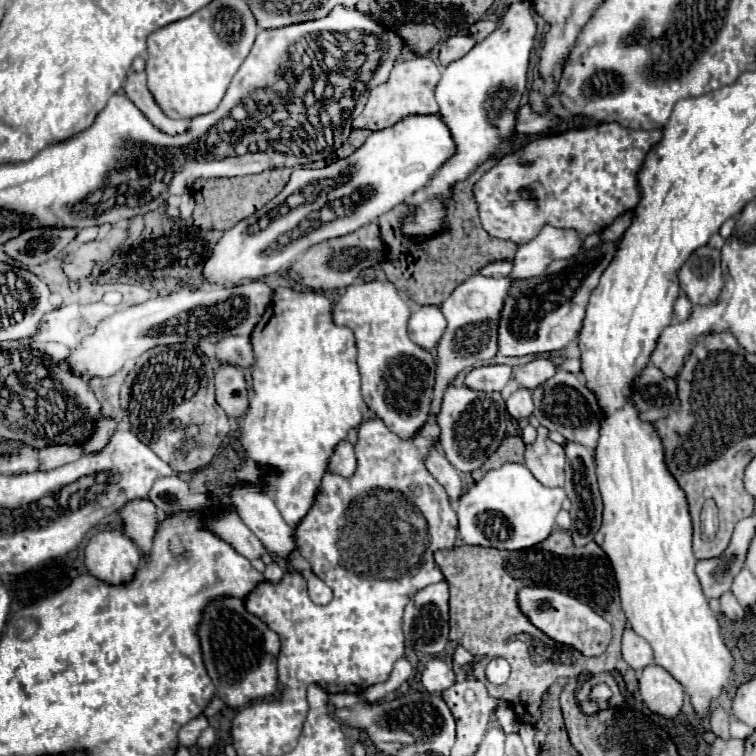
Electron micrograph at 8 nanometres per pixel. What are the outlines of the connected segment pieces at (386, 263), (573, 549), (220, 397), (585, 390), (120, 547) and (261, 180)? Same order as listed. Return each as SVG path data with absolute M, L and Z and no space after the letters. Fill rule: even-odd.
M499 158L487 160L479 172L469 176L463 184L457 184L455 196L449 200L449 230L439 234L433 240L427 240L423 244L411 244L411 240L399 236L397 222L409 212L407 204L399 204L399 208L393 208L391 212L383 214L379 218L379 230L381 230L381 242L385 244L385 260L381 262L381 270L385 272L387 280L397 286L397 290L415 304L435 304L441 306L441 302L463 282L467 282L473 274L477 274L483 266L499 260L513 260L517 246L507 240L499 240L489 236L479 222L479 210L477 202L473 198L473 186L483 176L485 170L493 168L499 162Z
M555 528L555 530L551 532L551 536L549 536L547 540L543 540L543 542L539 542L539 544L537 544L537 546L533 546L533 548L525 548L525 550L515 550L515 552L507 552L507 550L497 550L497 548L483 548L483 546L459 546L459 548L453 548L453 550L439 550L439 552L435 554L435 562L439 564L439 568L441 568L441 572L443 572L443 576L445 576L445 580L447 580L447 584L449 584L449 590L451 590L451 600L449 600L449 606L451 606L451 612L449 612L449 614L451 614L451 620L449 620L449 626L451 626L451 630L449 630L449 642L457 642L457 644L461 644L461 646L463 646L465 650L469 650L469 652L471 652L471 654L475 656L475 664L473 664L473 672L475 672L475 676L477 676L477 678L479 678L479 680L481 680L481 682L483 682L483 684L487 686L487 690L489 690L489 694L491 694L491 696L503 696L503 698L505 698L507 702L511 702L511 706L513 706L513 710L515 710L515 714L517 714L517 718L527 718L527 720L531 720L531 722L535 722L535 720L539 720L539 716L541 716L541 696L545 694L545 688L547 688L547 684L551 686L551 684L553 684L553 682L555 682L555 680L557 680L559 676L579 676L579 674L585 674L585 672L587 672L587 674L591 674L591 676L599 676L599 674L603 674L603 672L611 672L611 670L619 670L619 672L621 672L621 676L625 678L625 682L635 682L635 670L631 670L631 668L629 668L629 666L627 666L627 664L625 664L625 662L621 660L621 634L623 634L623 630L625 630L625 624L627 624L627 618L625 618L625 614L623 614L623 610L621 610L621 600L619 600L619 590L617 590L617 580L615 580L615 574L613 574L613 566L611 566L611 562L609 562L609 558L607 558L607 554L603 552L603 548L601 548L601 546L599 546L597 542L591 542L591 544L587 544L587 546L583 546L583 548L577 548L577 546L573 546L573 538L571 538L571 534L569 534L567 530L557 530L557 528ZM523 586L549 586L549 588L555 588L555 590L559 590L559 592L569 592L571 596L575 596L575 598L577 598L577 600L581 600L583 604L587 604L587 606L591 606L591 608L593 608L593 610L595 610L597 614L601 614L601 616L603 616L603 618L605 618L605 620L607 620L607 622L609 622L609 624L613 626L613 642L609 644L609 648L607 648L607 652L605 652L605 654L601 654L601 656L597 656L597 658L585 658L583 654L579 654L579 652L575 652L573 648L567 648L567 646L563 646L563 644L557 644L555 640L551 640L551 638L547 638L547 636L545 636L543 632L539 634L539 630L537 630L537 628L535 628L535 626L533 626L533 624L531 624L531 622L529 622L529 620L527 620L527 618L525 618L525 616L523 616L523 614L519 612L519 606L515 604L515 596L517 596L517 590L519 590L519 588L523 588ZM533 634L539 634L539 652L537 652L537 648L535 648L535 646L531 646L531 638L533 638ZM495 658L505 658L505 660L509 662L509 666L511 666L511 676L509 676L509 680L507 680L505 684L501 684L501 686L495 686L495 684L491 684L491 682L489 682L489 680L485 678L485 666L487 666L487 664L489 664L491 660L495 660Z
M221 366L215 372L217 404L229 418L241 418L249 410L249 392L241 368Z
M559 368L559 372L551 380L543 382L539 388L533 390L533 400L535 400L533 416L539 420L541 426L545 426L547 430L561 432L567 442L577 442L589 450L597 448L601 424L605 420L605 410L599 406L597 396L587 386L585 378Z
M121 530L99 532L85 548L85 566L89 574L105 584L121 586L131 582L139 564L139 550Z
M271 168L259 176L239 176L239 178L199 178L191 186L191 194L195 198L193 226L199 230L229 230L241 218L255 214L263 208L271 198L275 198L283 186L289 182L291 168Z

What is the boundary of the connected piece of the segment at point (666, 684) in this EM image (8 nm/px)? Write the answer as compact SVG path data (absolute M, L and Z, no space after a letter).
M649 664L639 676L639 694L653 714L675 718L683 706L683 686L661 666Z

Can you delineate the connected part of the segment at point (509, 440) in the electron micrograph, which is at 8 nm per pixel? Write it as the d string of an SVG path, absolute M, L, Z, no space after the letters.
M507 436L501 446L497 448L497 452L483 464L483 470L491 470L491 468L499 468L507 462L523 462L523 440L521 436Z

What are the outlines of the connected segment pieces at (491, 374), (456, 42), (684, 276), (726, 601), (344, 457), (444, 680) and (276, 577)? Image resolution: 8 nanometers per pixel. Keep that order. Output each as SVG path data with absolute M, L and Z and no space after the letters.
M489 364L489 366L479 366L467 372L465 376L465 386L473 390L483 390L483 392L493 392L493 390L503 390L505 384L509 382L513 370L511 366L501 366L501 364Z
M451 36L443 42L441 46L441 52L439 52L439 60L443 66L463 58L473 46L475 46L475 38L473 36Z
M711 246L697 248L677 272L679 286L693 304L711 304L723 288L719 250Z
M725 592L723 596L721 596L721 612L729 618L729 620L739 620L739 618L743 618L743 608L739 606L739 602L735 600L735 596L731 594L731 592Z
M343 440L343 444L339 444L339 448L335 448L335 456L331 456L329 470L335 474L341 474L341 476L351 476L355 472L353 444Z
M431 658L429 662L423 664L423 672L421 672L421 684L433 692L439 694L443 688L449 688L455 680L453 670L439 658Z
M271 562L265 566L263 570L263 576L265 580L271 580L271 582L279 582L283 578L283 568L277 564L277 562Z

